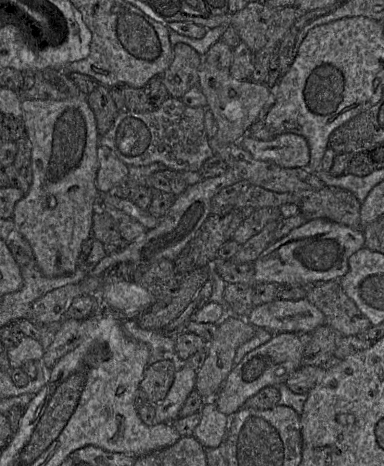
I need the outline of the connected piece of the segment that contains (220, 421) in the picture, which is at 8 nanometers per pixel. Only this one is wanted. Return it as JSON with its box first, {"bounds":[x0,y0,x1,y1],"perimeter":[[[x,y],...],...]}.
{"bounds":[193,400,229,448],"perimeter":[[[206,400],[199,413],[200,421],[193,437],[204,448],[217,448],[226,437],[229,417],[217,409],[213,400]]]}

